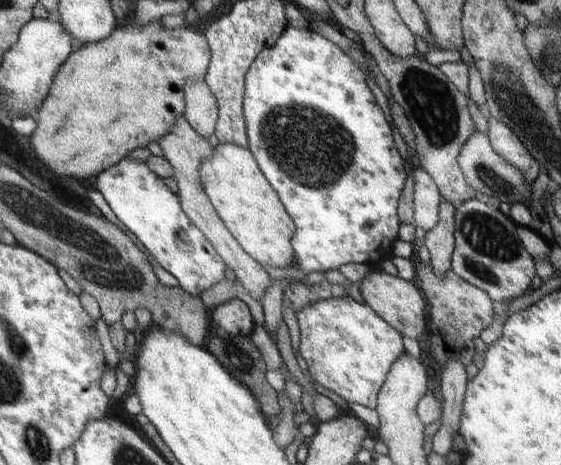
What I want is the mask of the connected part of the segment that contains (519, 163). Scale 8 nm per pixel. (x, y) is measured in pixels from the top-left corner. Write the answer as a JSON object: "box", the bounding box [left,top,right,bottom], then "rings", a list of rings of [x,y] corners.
{"box":[487,115,541,184],"rings":[[[487,115],[487,118],[489,126],[487,135],[498,155],[522,171],[522,175],[526,177],[523,179],[526,184],[534,184],[540,173],[541,165],[528,153],[524,144],[510,128],[494,117]]]}

